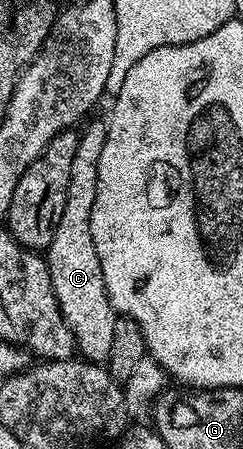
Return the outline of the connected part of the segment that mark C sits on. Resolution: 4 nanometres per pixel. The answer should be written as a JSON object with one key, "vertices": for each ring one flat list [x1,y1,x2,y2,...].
{"vertices":[[90,121,82,126,79,133,77,155,73,157,73,167,69,167,71,178,65,211,61,211,57,235,45,251,59,310,73,331,78,352,84,358,88,353,99,353,99,349,113,347,113,323,117,316,105,291,105,279,101,275,101,263,97,259,97,247,93,243,91,230,91,208,97,199,97,163,101,159,101,147,105,147,107,142,107,121]]}

